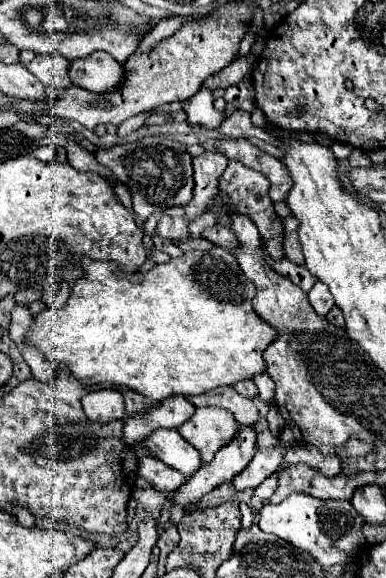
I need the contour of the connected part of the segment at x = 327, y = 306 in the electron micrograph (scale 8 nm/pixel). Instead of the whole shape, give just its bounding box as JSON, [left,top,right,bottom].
[308,282,334,316]

